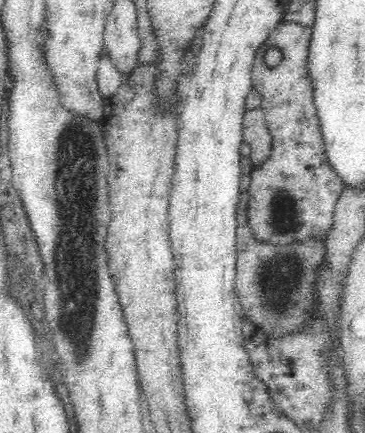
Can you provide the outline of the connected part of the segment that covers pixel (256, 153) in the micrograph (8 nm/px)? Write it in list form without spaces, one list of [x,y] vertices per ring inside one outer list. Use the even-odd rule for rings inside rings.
[[[261,108],[247,110],[243,116],[243,141],[251,147],[252,166],[262,166],[272,154],[272,136]]]

